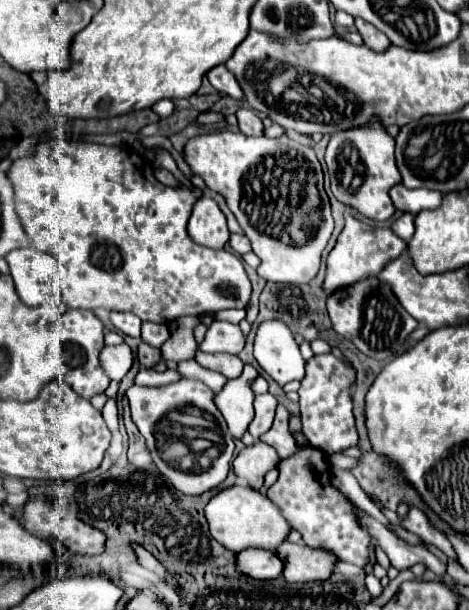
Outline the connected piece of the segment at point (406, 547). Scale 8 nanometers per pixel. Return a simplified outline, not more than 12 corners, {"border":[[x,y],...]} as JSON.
{"border":[[379,520],[367,526],[397,570],[423,563],[439,578],[446,566],[425,544],[411,546]]}

